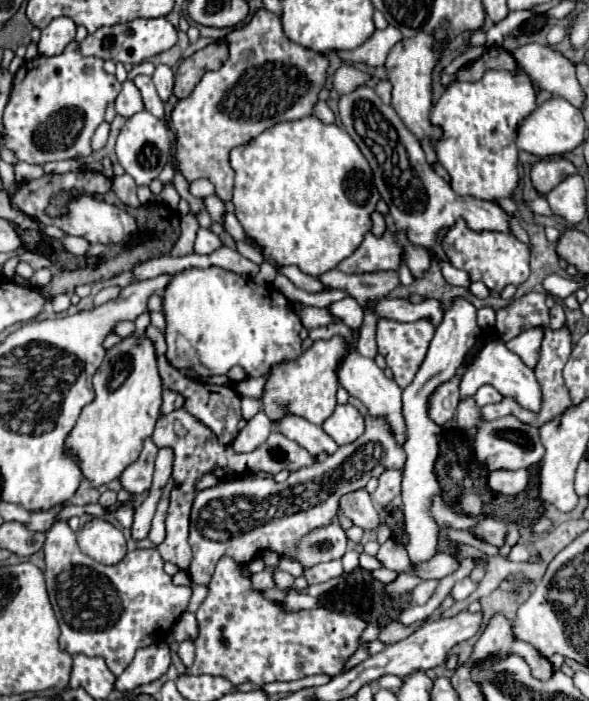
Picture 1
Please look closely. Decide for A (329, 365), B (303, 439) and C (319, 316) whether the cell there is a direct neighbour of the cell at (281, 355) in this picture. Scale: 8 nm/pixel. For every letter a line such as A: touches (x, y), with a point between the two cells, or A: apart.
A: touches (284, 362)
B: apart
C: touches (300, 319)

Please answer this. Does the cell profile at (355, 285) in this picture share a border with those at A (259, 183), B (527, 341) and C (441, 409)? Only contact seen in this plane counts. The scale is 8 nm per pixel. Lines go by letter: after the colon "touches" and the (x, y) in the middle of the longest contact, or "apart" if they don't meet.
A: touches (327, 271)
B: apart
C: apart

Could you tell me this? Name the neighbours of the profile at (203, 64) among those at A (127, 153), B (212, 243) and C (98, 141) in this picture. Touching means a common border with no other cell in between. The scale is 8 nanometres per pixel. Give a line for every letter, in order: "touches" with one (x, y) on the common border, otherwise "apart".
A: apart
B: apart
C: apart

